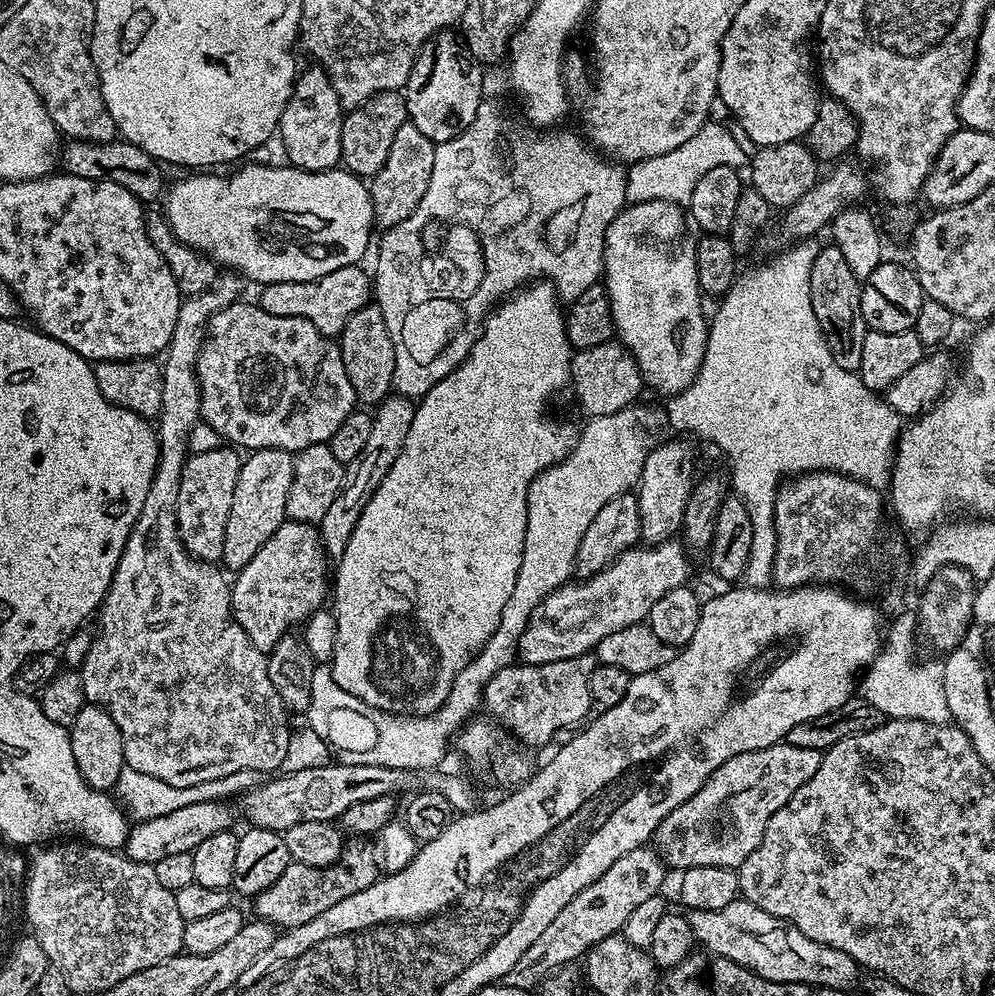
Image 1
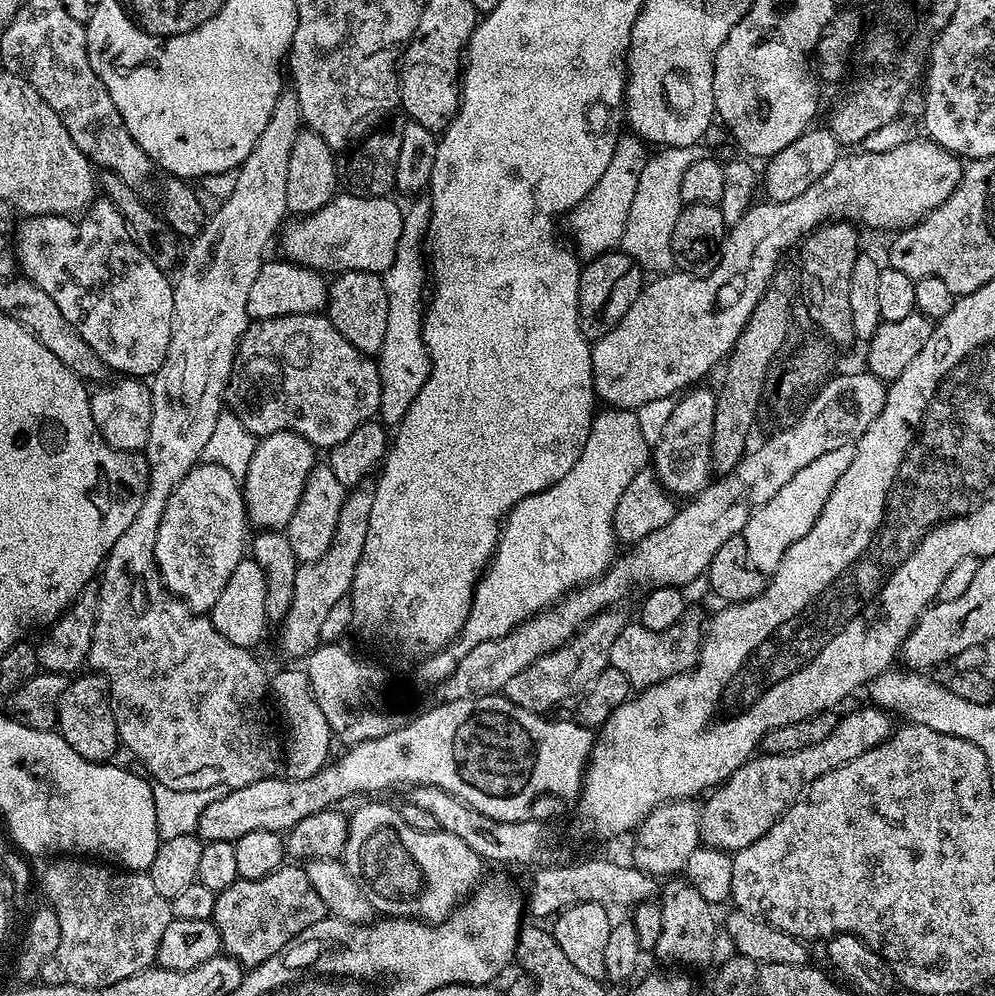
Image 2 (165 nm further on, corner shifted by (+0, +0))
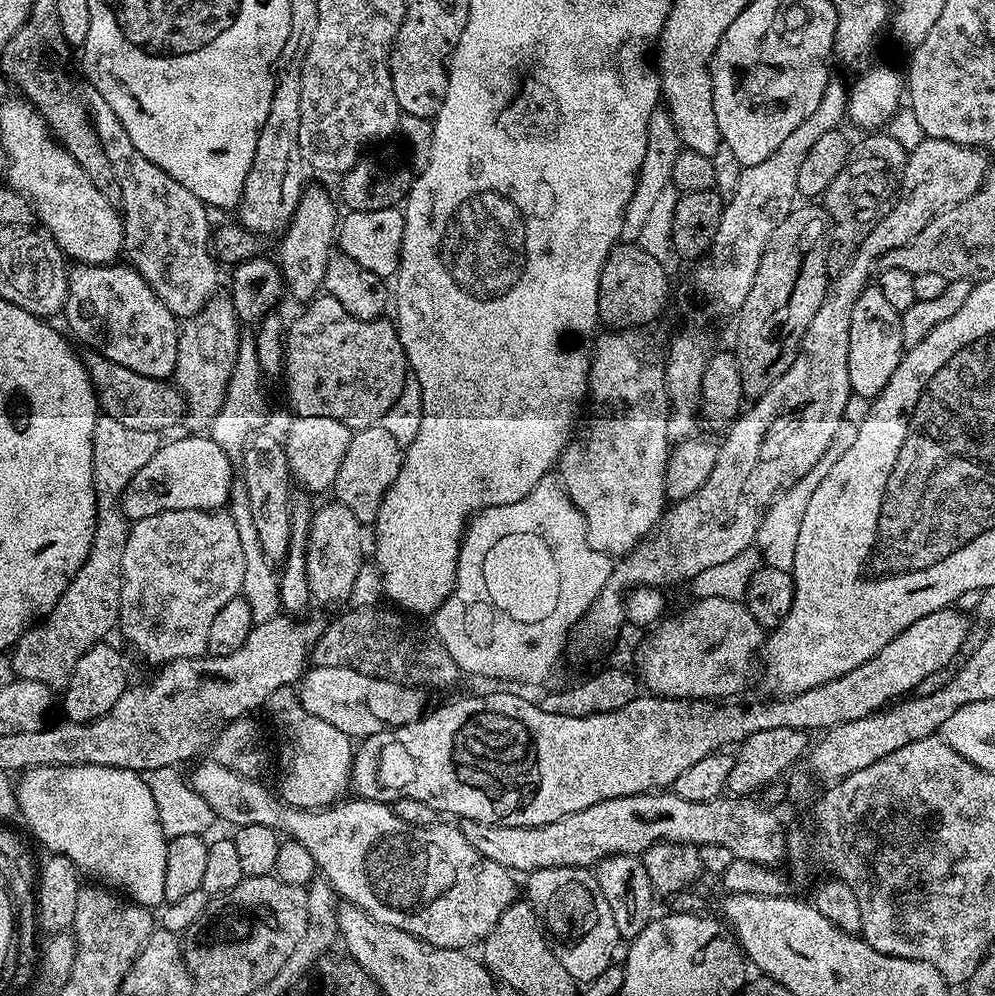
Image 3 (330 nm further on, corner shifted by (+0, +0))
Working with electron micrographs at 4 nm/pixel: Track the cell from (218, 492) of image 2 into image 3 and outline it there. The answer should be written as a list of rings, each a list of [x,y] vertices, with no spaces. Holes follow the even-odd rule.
[[[166,510],[162,514],[150,514],[150,518],[137,520],[129,527],[126,550],[122,553],[118,632],[136,647],[142,659],[155,666],[203,656],[208,650],[206,638],[210,635],[210,626],[218,610],[242,593],[242,574],[245,571],[242,541],[238,538],[234,518],[227,511]]]

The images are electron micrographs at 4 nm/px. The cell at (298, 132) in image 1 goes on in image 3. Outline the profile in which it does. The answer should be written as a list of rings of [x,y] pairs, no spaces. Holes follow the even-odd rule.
[[[308,186],[301,191],[298,206],[279,237],[281,240],[278,263],[289,297],[292,295],[296,300],[311,302],[316,299],[321,291],[328,255],[333,252],[334,241],[338,236],[336,208],[338,209],[338,204],[333,193],[331,196],[324,188]]]

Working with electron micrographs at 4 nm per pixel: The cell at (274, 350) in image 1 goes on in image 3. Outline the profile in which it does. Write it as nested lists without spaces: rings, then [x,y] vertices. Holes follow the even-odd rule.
[[[327,294],[317,295],[293,324],[289,323],[284,338],[282,377],[288,383],[288,404],[295,415],[306,418],[334,418],[350,429],[368,428],[384,419],[386,410],[394,406],[402,386],[410,375],[408,359],[396,325],[391,319],[359,320]]]

